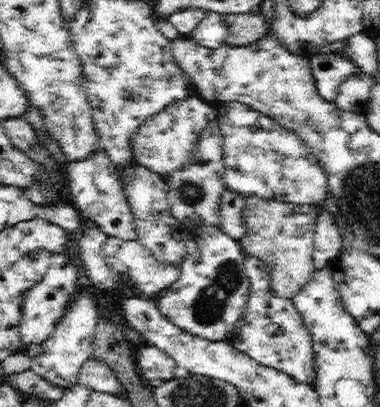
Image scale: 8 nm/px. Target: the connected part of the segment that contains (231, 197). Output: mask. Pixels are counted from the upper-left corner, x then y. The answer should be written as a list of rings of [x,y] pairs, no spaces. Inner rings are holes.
[[[225,186],[224,189],[222,189],[222,193],[220,193],[220,199],[220,226],[223,227],[226,233],[230,234],[230,237],[239,240],[240,237],[246,233],[241,220],[244,197],[237,191]]]

